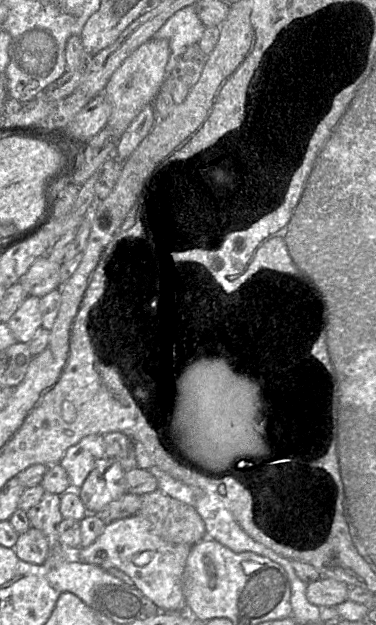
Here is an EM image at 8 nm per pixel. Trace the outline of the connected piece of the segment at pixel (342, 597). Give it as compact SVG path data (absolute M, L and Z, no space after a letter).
M321 578L308 584L307 600L321 608L335 607L348 600L350 587L344 582L330 578Z

